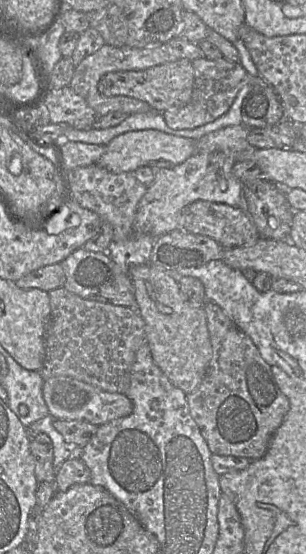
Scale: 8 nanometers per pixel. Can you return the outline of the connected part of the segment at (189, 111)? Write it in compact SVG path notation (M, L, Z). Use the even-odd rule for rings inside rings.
M204 56L191 62L194 69L191 100L179 109L162 112L167 126L174 130L195 129L213 122L229 110L239 90L250 84L250 75L240 63L225 58L209 60Z

